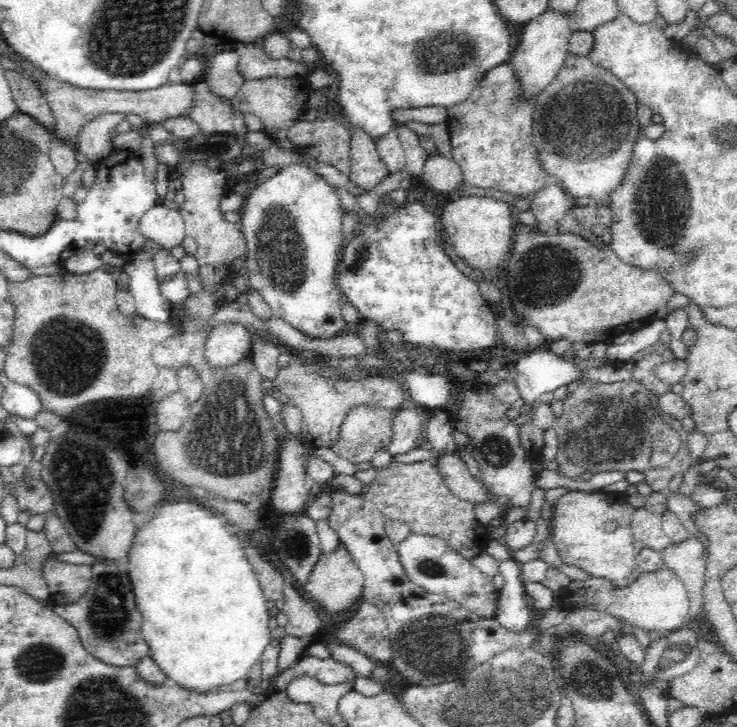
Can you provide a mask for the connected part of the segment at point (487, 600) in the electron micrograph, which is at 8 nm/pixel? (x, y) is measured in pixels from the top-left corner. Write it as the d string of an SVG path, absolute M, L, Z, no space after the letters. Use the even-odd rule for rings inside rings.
M410 534L404 540L404 544L398 546L398 554L400 554L400 564L410 582L422 586L430 594L454 600L468 612L474 612L478 618L496 618L500 590L494 586L494 578L482 574L472 564L472 560L466 560L462 558L462 554L456 554L442 538Z

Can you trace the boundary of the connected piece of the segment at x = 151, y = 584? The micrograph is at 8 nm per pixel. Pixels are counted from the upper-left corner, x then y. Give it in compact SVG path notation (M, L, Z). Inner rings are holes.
M196 500L166 502L164 506L160 502L152 510L156 512L150 512L150 520L140 522L126 558L136 606L144 618L142 636L150 646L150 656L170 682L194 694L208 694L220 686L246 680L252 666L262 660L262 652L272 642L268 628L272 612L268 610L248 554L244 554L240 540L234 538L236 534L228 530L228 522L220 522L220 516L198 506Z

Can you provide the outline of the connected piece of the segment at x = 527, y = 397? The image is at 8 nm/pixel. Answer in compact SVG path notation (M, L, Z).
M548 342L536 348L528 348L524 352L518 352L518 360L514 362L516 368L516 386L520 392L520 398L526 402L526 406L536 406L538 400L542 398L544 392L554 392L560 386L570 386L572 382L588 382L592 384L592 380L586 374L586 364L576 360L576 358L562 358L558 354L554 354L548 348Z

